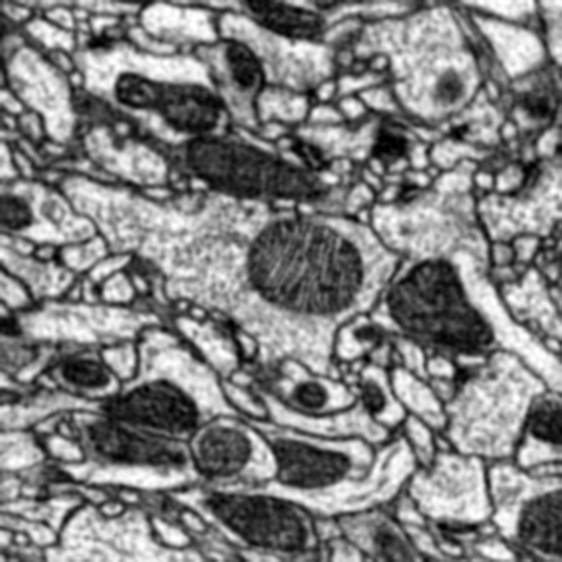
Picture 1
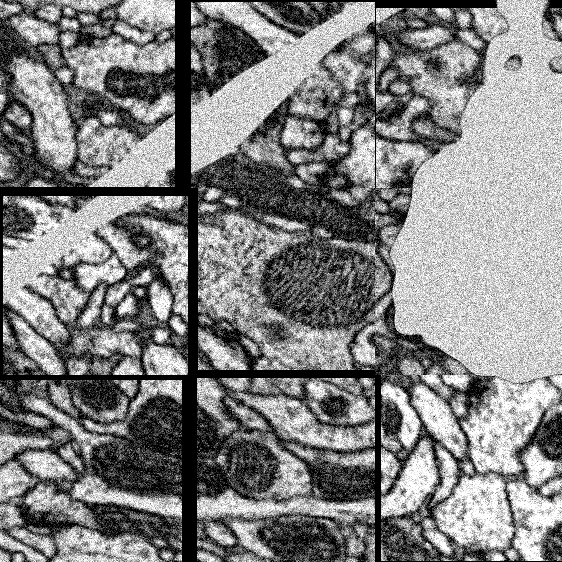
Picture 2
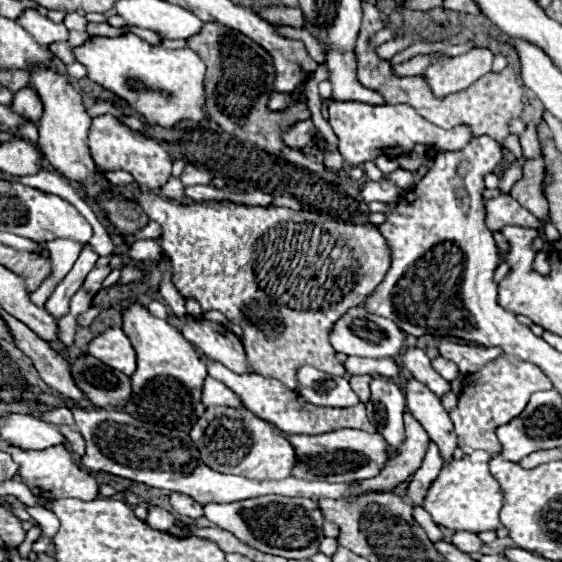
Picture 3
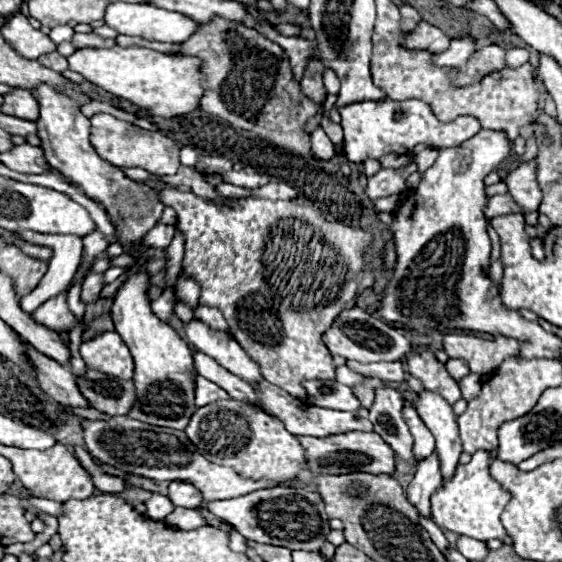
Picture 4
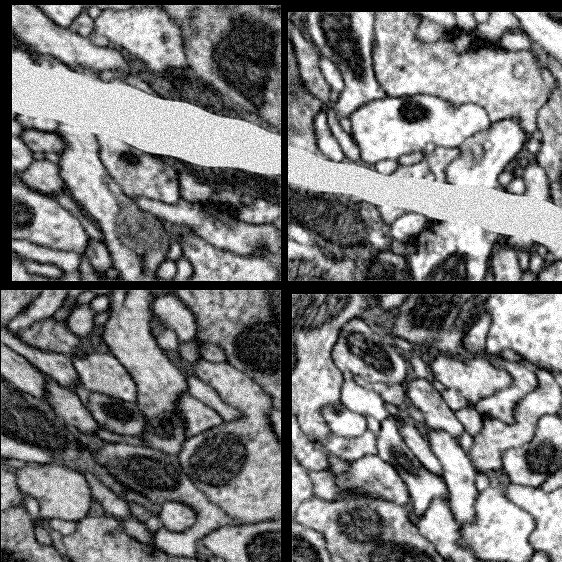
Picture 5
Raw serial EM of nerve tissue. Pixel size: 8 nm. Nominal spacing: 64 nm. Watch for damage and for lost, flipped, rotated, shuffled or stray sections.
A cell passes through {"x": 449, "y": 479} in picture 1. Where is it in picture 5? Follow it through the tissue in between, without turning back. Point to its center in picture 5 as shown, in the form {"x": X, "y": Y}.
{"x": 502, "y": 534}

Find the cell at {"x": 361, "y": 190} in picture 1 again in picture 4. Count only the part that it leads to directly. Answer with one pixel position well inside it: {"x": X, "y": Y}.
{"x": 383, "y": 182}

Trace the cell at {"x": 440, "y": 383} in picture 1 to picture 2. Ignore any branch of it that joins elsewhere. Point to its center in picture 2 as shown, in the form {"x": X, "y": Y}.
{"x": 460, "y": 404}

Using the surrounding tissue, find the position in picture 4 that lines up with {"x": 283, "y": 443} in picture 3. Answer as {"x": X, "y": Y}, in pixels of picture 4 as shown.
{"x": 282, "y": 442}

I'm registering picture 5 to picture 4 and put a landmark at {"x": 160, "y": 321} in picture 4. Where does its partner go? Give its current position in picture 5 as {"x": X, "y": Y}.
{"x": 159, "y": 353}

